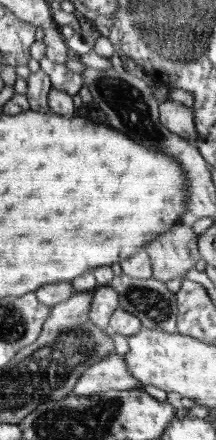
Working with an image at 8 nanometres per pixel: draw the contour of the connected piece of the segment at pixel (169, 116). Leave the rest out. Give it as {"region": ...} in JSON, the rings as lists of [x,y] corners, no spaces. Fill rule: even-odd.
{"region":[[[169,98],[159,104],[159,120],[161,124],[173,134],[176,134],[190,144],[196,146],[198,136],[196,133],[195,116],[190,107]]]}

